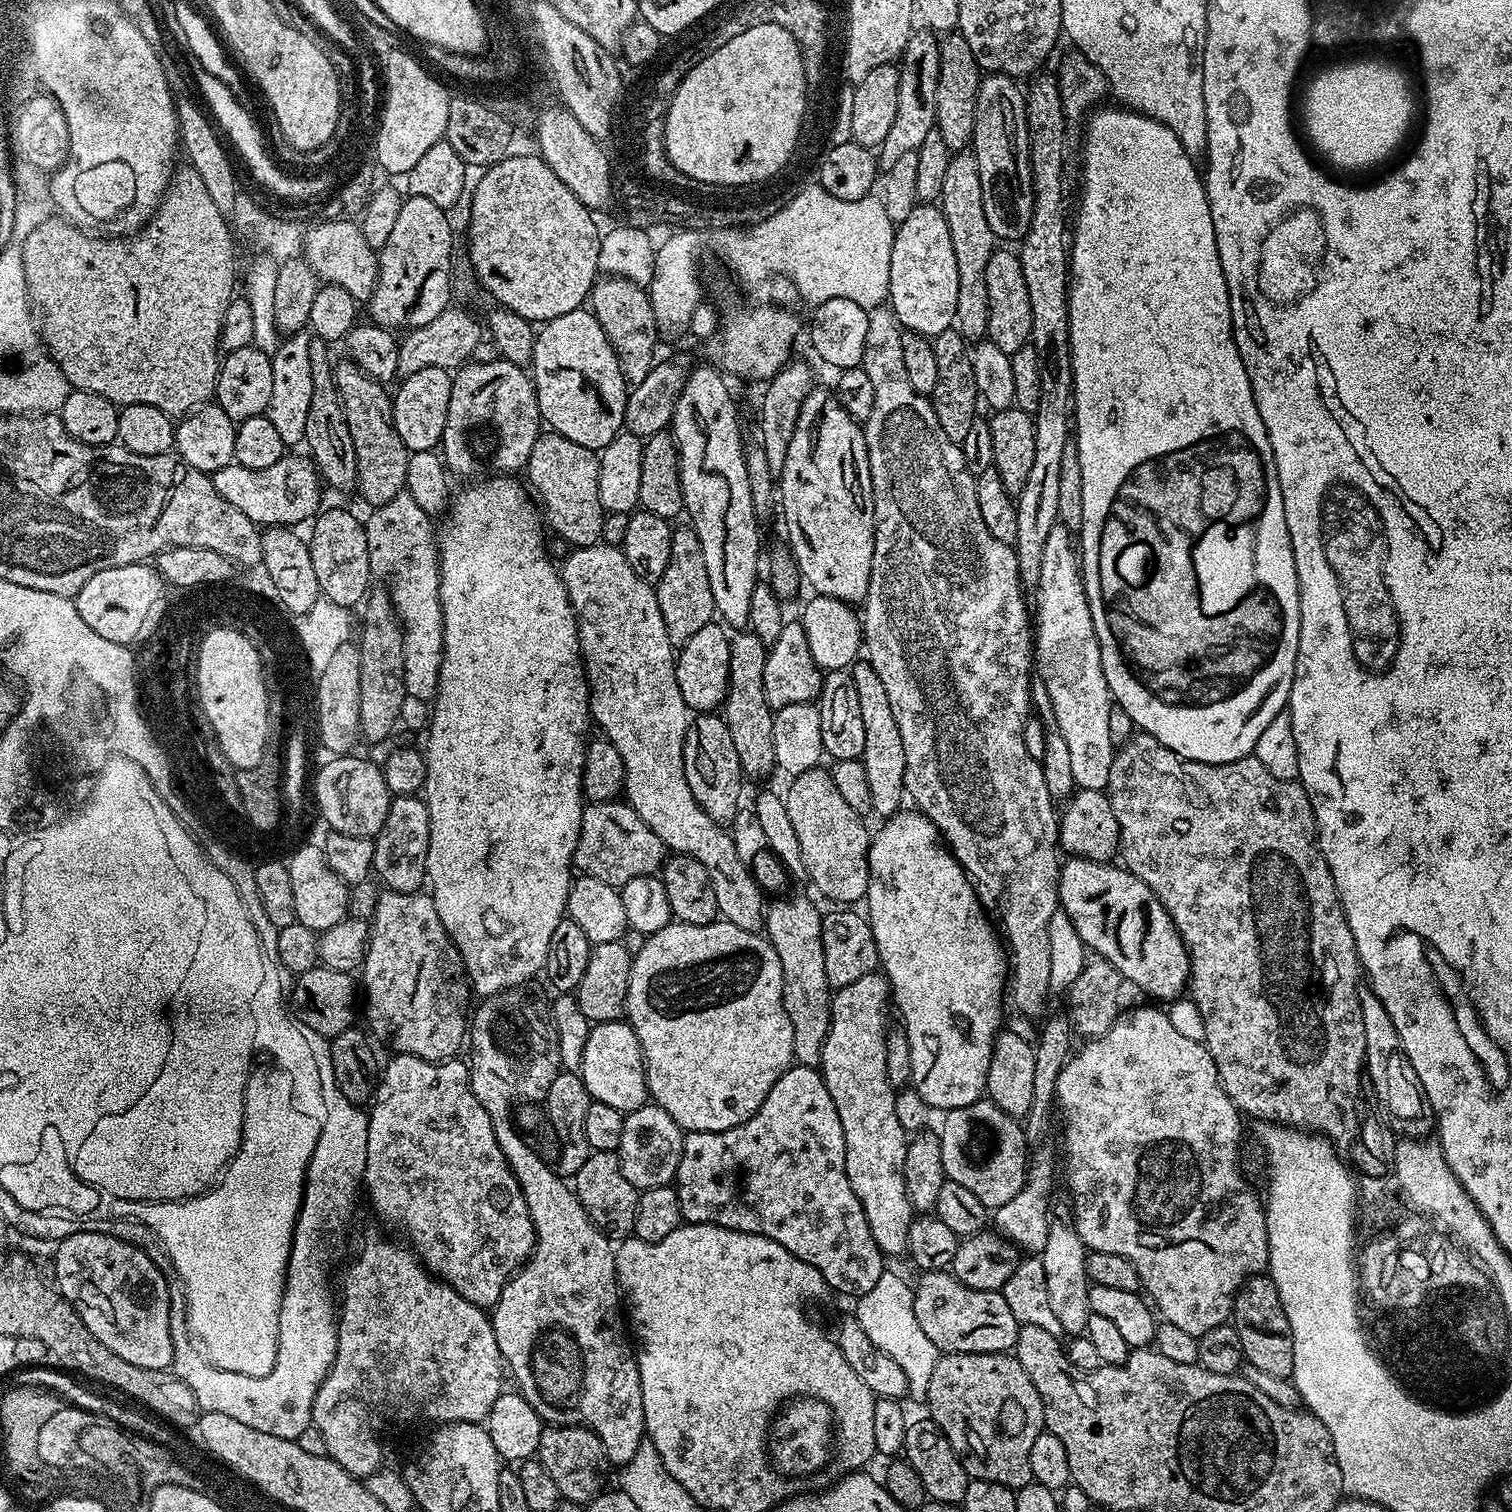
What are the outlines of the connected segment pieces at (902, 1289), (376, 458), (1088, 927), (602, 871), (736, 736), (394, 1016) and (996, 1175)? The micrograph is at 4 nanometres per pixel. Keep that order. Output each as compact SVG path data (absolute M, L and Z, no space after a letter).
M885 1270L882 1278L878 1278L878 1282L874 1282L874 1287L866 1290L866 1294L855 1301L854 1315L856 1321L862 1326L862 1330L866 1330L866 1338L870 1338L870 1342L874 1342L874 1346L878 1346L878 1350L882 1350L882 1354L890 1354L890 1358L894 1358L898 1370L904 1376L907 1391L924 1398L928 1394L930 1377L934 1375L934 1366L938 1366L942 1353L939 1348L934 1346L934 1342L930 1342L930 1338L926 1338L922 1326L918 1326L918 1318L914 1315L913 1291L913 1285L907 1284L898 1273Z
M349 360L338 362L334 378L343 402L346 424L353 439L357 459L355 487L360 487L360 496L369 506L384 504L404 490L409 458L408 447L398 438L398 430L392 421L392 401L379 381L371 379L355 363Z
M1074 856L1065 859L1060 865L1060 908L1070 918L1070 922L1074 922L1074 930L1078 930L1078 938L1082 938L1085 949L1092 948L1097 957L1102 960L1108 960L1119 970L1120 975L1124 977L1129 985L1137 984L1142 991L1148 996L1153 996L1156 1000L1172 1000L1175 996L1185 995L1186 989L1190 984L1192 975L1192 963L1188 957L1188 948L1182 942L1182 938L1178 934L1178 930L1174 926L1174 922L1170 918L1170 914L1162 906L1162 902L1154 894L1154 890L1150 890L1150 886L1146 886L1146 882L1142 882L1132 872L1123 866L1117 866L1115 863L1105 862L1103 860L1088 860L1084 856Z
M608 800L604 804L589 803L585 807L574 857L575 867L583 875L598 878L598 882L606 882L619 890L623 884L630 882L630 878L659 873L665 859L662 838L658 838L658 834L654 834L642 818L638 818L628 803Z
M740 630L729 639L730 670L728 694L722 705L722 715L738 754L741 773L748 776L764 776L776 768L774 758L774 710L766 702L766 690L762 686L762 670L766 670L768 648L751 630Z
M420 890L412 893L381 891L376 913L370 921L363 972L362 996L368 999L367 1027L377 1041L380 1039L382 1043L389 1044L393 1053L443 1062L453 1059L463 1044L465 1047L470 1032L470 981L458 950L442 926L442 918L438 918L431 895Z
M981 1098L974 1101L970 1106L961 1108L949 1108L943 1113L944 1125L938 1129L940 1145L942 1146L942 1166L944 1167L945 1177L949 1181L966 1187L982 1202L988 1210L995 1210L1006 1206L1028 1178L1030 1167L1030 1147L1027 1138L1024 1136L1024 1125L1019 1119L1002 1110L993 1100Z

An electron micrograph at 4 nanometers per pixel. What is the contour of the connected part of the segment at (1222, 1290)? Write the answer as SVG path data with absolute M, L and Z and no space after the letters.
M1132 1008L1121 1011L1120 1017L1114 1022L1114 1026L1110 1026L1110 1030L1106 1030L1106 1034L1089 1039L1085 1048L1077 1047L1071 1053L1068 1060L1064 1064L1064 1068L1058 1074L1055 1107L1060 1108L1060 1116L1064 1119L1064 1172L1068 1175L1068 1188L1072 1191L1072 1216L1074 1227L1078 1238L1082 1238L1085 1249L1101 1252L1102 1254L1118 1254L1118 1258L1126 1258L1134 1266L1134 1270L1138 1270L1138 1278L1140 1279L1140 1287L1146 1293L1147 1299L1154 1305L1155 1311L1167 1323L1179 1326L1181 1330L1186 1330L1186 1334L1199 1338L1202 1334L1206 1334L1206 1330L1214 1330L1214 1326L1229 1323L1232 1314L1232 1304L1236 1301L1236 1294L1251 1276L1259 1276L1267 1269L1268 1266L1268 1218L1266 1215L1265 1205L1256 1197L1254 1189L1248 1185L1248 1180L1244 1177L1244 1172L1240 1169L1240 1120L1242 1113L1234 1106L1234 1102L1230 1102L1230 1098L1226 1094L1226 1090L1220 1084L1218 1078L1218 1066L1214 1066L1214 1058L1210 1058L1208 1047L1199 1039L1196 1040L1192 1036L1187 1036L1184 1032L1176 1029L1176 1024L1164 1012L1159 1012L1156 1008Z

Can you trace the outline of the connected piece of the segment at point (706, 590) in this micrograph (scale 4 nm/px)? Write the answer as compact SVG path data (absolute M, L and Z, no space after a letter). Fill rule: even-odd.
M677 527L672 534L670 561L666 564L665 573L654 586L658 598L658 608L666 625L667 637L674 646L684 644L694 634L709 624L715 617L713 594L710 591L710 580L707 577L705 555L701 543L691 527Z

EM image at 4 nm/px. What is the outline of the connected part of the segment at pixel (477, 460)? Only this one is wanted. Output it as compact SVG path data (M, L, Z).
M505 360L485 364L467 363L452 376L450 410L446 414L446 430L442 441L442 459L453 477L465 476L468 482L505 474L516 474L527 465L530 450L542 431L540 407L531 375Z

